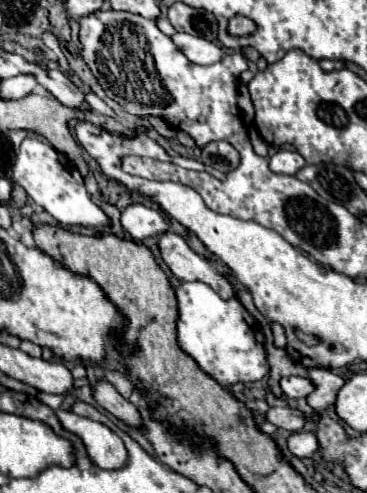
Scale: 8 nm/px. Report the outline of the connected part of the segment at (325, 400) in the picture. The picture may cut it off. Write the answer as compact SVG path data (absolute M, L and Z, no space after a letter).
M310 368L310 378L316 384L316 390L306 398L308 406L314 408L316 412L324 412L328 406L332 406L336 402L336 394L338 390L346 384L344 378L340 378L338 374L334 374L328 368Z

